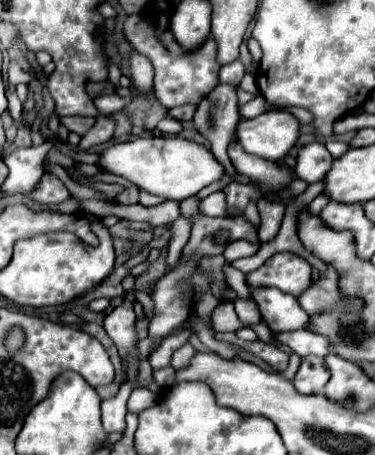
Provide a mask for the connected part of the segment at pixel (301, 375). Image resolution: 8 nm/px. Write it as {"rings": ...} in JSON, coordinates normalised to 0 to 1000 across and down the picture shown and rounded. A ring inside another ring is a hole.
{"rings":[[[824,780],[824,785],[808,785],[781,842],[797,864],[813,864],[813,868],[819,864],[856,864],[877,837],[877,829],[883,829],[883,820],[877,820],[861,785]]]}

